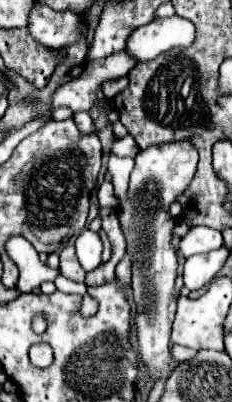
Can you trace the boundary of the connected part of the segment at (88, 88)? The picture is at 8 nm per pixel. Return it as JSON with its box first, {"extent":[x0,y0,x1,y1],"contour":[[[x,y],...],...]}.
{"extent":[52,50,136,112],"contour":[[[124,50],[112,54],[112,56],[104,58],[104,60],[88,62],[82,76],[74,78],[72,82],[68,82],[68,84],[64,84],[64,86],[60,86],[56,90],[52,110],[58,108],[58,106],[68,106],[74,112],[90,110],[98,100],[98,92],[100,92],[102,82],[122,78],[134,66],[136,66],[136,58],[132,58]]]}

